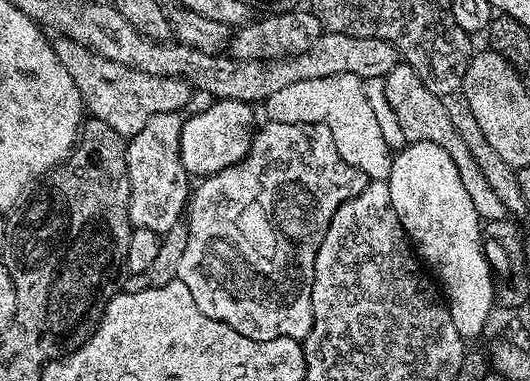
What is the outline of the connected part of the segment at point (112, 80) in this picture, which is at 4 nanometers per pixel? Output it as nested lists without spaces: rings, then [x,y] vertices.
[[[58,35],[53,44],[64,69],[68,69],[72,81],[76,81],[76,89],[80,89],[85,110],[93,118],[116,129],[116,133],[123,137],[140,133],[140,129],[144,129],[144,125],[148,125],[148,121],[152,121],[156,113],[181,112],[182,106],[192,94],[190,84],[182,79],[142,73],[140,69],[108,61],[108,57],[100,57],[94,51],[89,51],[83,43],[72,41],[67,35]]]

